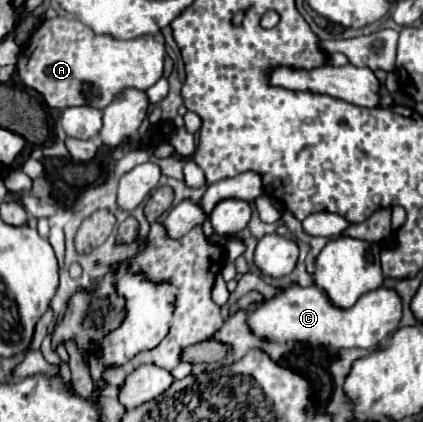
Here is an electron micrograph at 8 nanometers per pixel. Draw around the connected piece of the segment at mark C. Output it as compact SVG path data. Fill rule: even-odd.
M293 284L271 300L263 300L253 312L247 314L247 328L269 342L285 344L297 342L311 348L339 350L339 348L373 348L381 344L393 330L397 330L401 320L401 298L395 290L377 288L363 294L353 308L337 308L329 302L321 288Z

